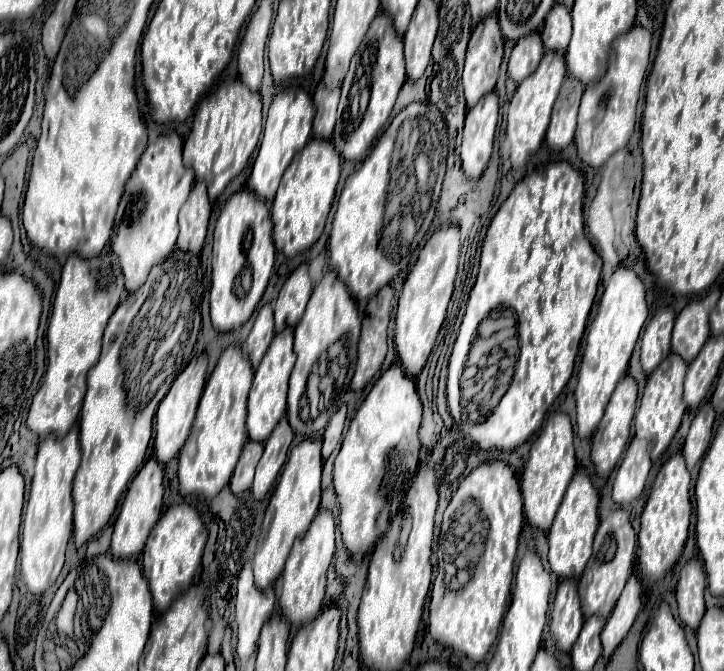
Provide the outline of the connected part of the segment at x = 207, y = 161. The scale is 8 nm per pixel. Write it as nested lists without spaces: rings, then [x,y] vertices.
[[[224,80],[216,92],[208,94],[192,122],[190,136],[184,144],[184,156],[194,170],[196,180],[208,184],[210,200],[216,200],[224,188],[236,178],[248,164],[262,132],[262,100],[258,92],[248,90],[240,80]]]

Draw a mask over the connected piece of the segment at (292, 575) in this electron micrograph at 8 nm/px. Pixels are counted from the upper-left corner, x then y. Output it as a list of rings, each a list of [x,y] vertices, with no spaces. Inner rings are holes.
[[[320,510],[306,532],[304,538],[294,542],[294,548],[286,560],[286,568],[282,572],[282,594],[280,594],[280,610],[284,618],[292,624],[292,628],[300,628],[312,622],[320,610],[326,588],[326,572],[334,554],[334,516],[330,510]]]

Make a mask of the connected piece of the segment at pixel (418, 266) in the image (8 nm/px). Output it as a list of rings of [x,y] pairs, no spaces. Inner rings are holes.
[[[442,226],[436,230],[426,246],[420,250],[418,262],[410,270],[396,310],[396,334],[394,344],[402,362],[402,368],[412,376],[418,378],[422,372],[440,332],[440,326],[446,318],[446,308],[454,290],[454,278],[458,270],[458,256],[460,256],[460,230],[458,226]]]

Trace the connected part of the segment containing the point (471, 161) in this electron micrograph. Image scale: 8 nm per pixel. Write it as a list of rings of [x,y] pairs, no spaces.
[[[486,94],[466,114],[464,138],[462,138],[462,170],[466,178],[478,180],[488,166],[494,146],[494,132],[498,122],[498,96]]]

